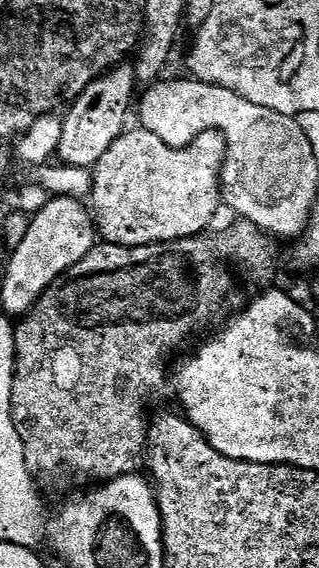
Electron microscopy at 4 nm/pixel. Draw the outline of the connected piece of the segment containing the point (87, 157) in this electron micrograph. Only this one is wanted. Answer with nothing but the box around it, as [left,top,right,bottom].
[57,64,139,170]

